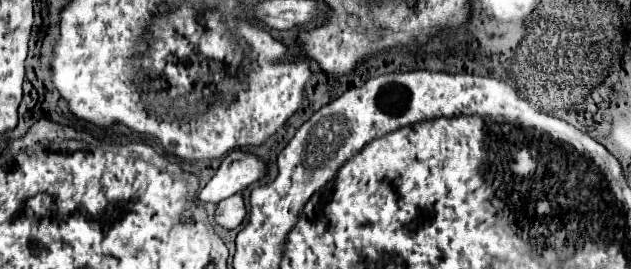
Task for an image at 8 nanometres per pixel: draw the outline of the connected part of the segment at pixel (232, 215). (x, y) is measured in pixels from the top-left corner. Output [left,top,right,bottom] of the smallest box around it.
[214,195,246,229]

